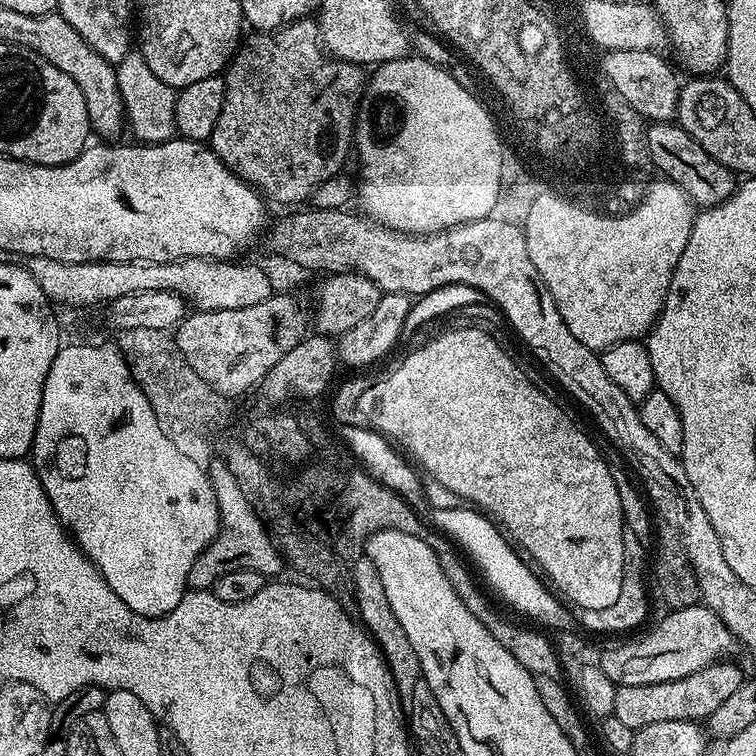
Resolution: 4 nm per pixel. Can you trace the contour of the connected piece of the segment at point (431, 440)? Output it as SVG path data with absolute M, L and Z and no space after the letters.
M451 328L449 332L435 336L422 347L412 348L409 356L389 376L384 376L381 380L376 381L373 379L369 383L366 394L362 394L360 415L373 429L399 445L425 473L428 471L446 491L461 496L464 499L460 499L461 501L471 502L477 509L487 513L497 525L503 526L507 535L521 549L524 547L532 555L531 563L544 576L546 574L552 579L551 587L569 605L577 604L577 609L586 612L606 610L610 606L614 606L612 600L616 599L616 592L622 591L624 554L620 550L620 500L616 500L616 488L612 488L612 476L608 476L608 468L604 468L605 453L600 453L596 449L595 442L508 357L507 350L492 336L495 335L483 328Z

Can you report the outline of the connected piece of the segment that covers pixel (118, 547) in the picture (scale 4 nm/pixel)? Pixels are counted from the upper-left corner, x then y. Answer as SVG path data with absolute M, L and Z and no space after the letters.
M87 342L65 343L61 347L54 362L50 362L50 374L46 374L40 421L34 434L30 460L35 467L36 477L42 482L42 490L46 490L46 498L50 498L50 506L56 511L56 517L74 537L76 545L92 559L92 565L100 571L110 590L118 594L121 604L130 606L130 610L134 610L134 614L139 616L165 616L170 614L170 610L174 610L174 606L178 606L178 602L182 602L188 588L188 575L190 566L194 566L194 558L198 558L198 554L202 554L202 550L206 550L206 546L210 546L210 542L218 534L220 511L207 471L203 467L199 468L191 455L172 445L161 433L149 403L141 401L139 393L135 393L126 385L126 374L122 374L123 367L118 366L120 357L115 346L107 348L107 343L104 342L98 346Z

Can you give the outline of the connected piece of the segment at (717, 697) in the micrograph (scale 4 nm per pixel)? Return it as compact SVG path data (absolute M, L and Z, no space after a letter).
M732 662L711 664L686 678L678 678L674 682L658 682L650 686L619 686L614 694L612 715L617 716L623 724L630 726L633 730L642 726L654 726L654 722L674 722L675 720L707 721L708 716L714 714L714 710L718 710L718 706L722 706L722 702L726 702L726 698L738 694L738 686L742 686L746 679L746 673L738 665L728 663Z

